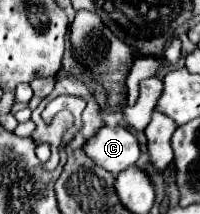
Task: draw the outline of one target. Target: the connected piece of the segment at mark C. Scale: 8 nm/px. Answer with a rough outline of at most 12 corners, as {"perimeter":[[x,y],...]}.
{"perimeter":[[101,127],[83,153],[117,175],[139,159],[127,127]]}

